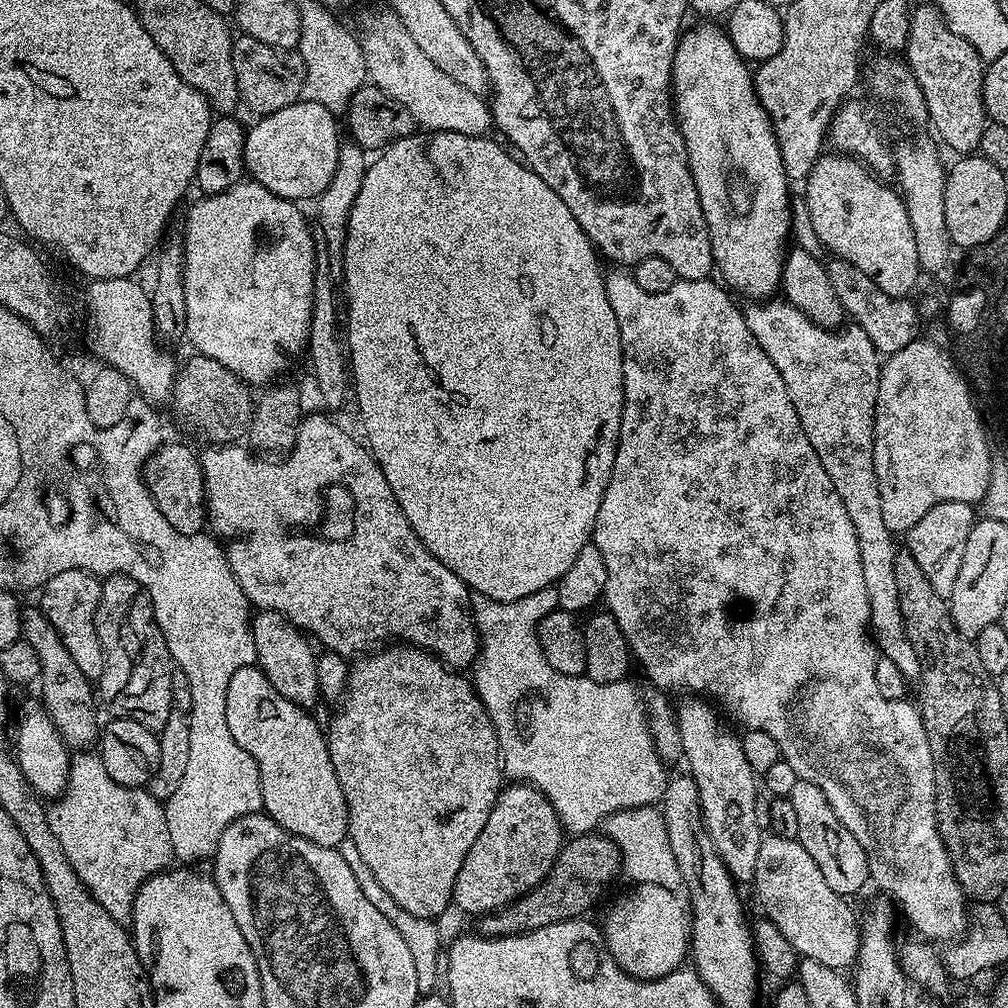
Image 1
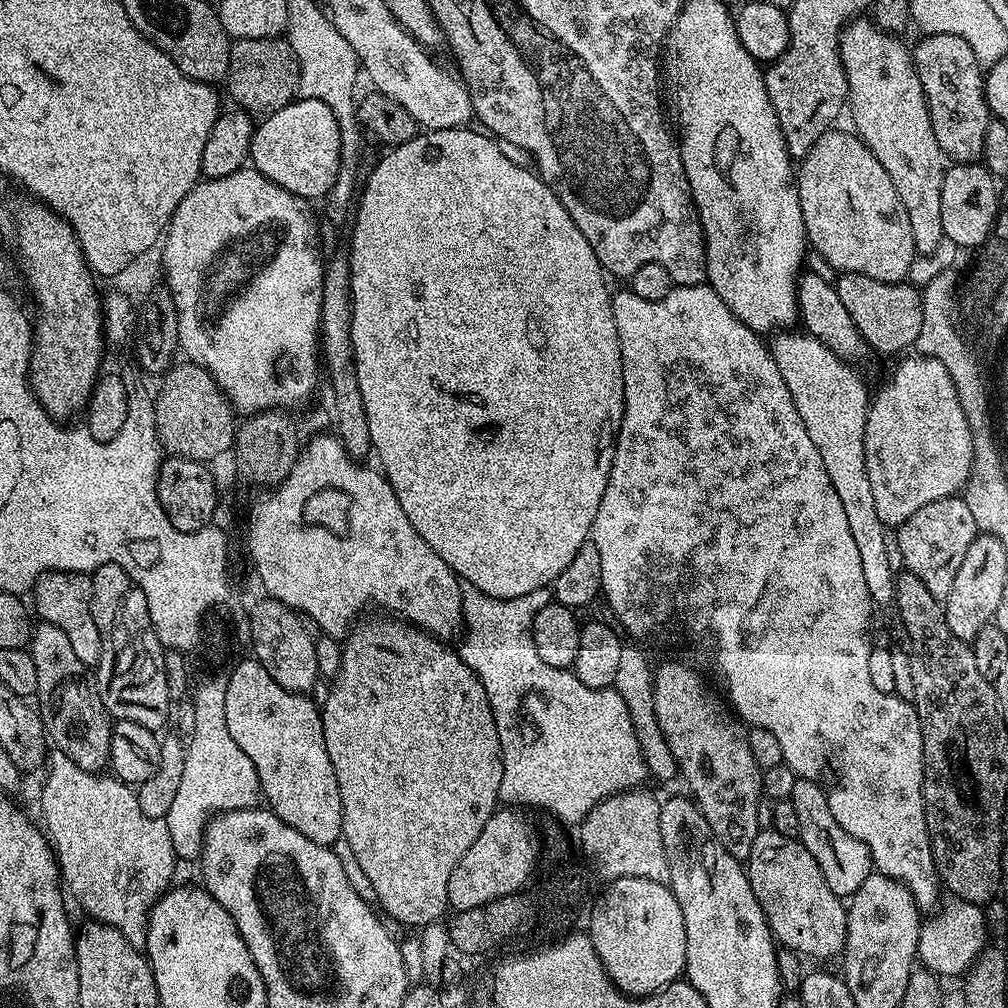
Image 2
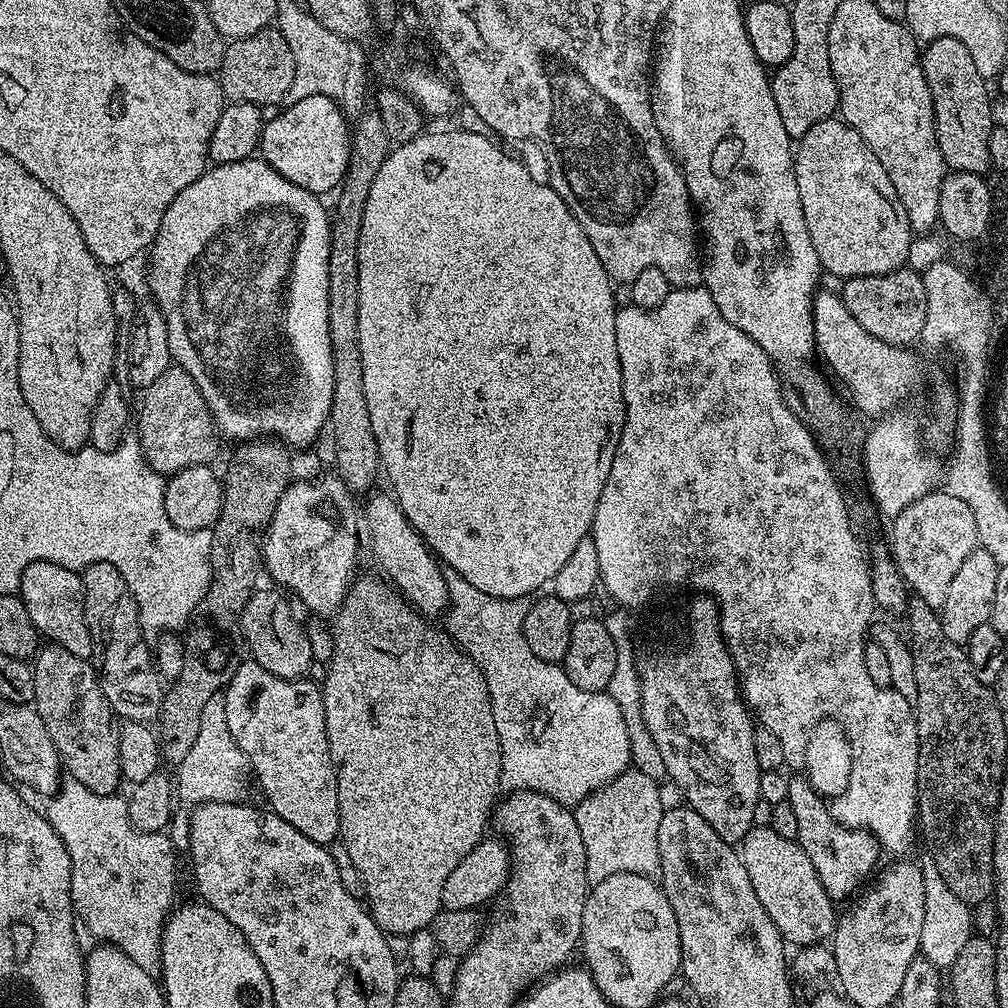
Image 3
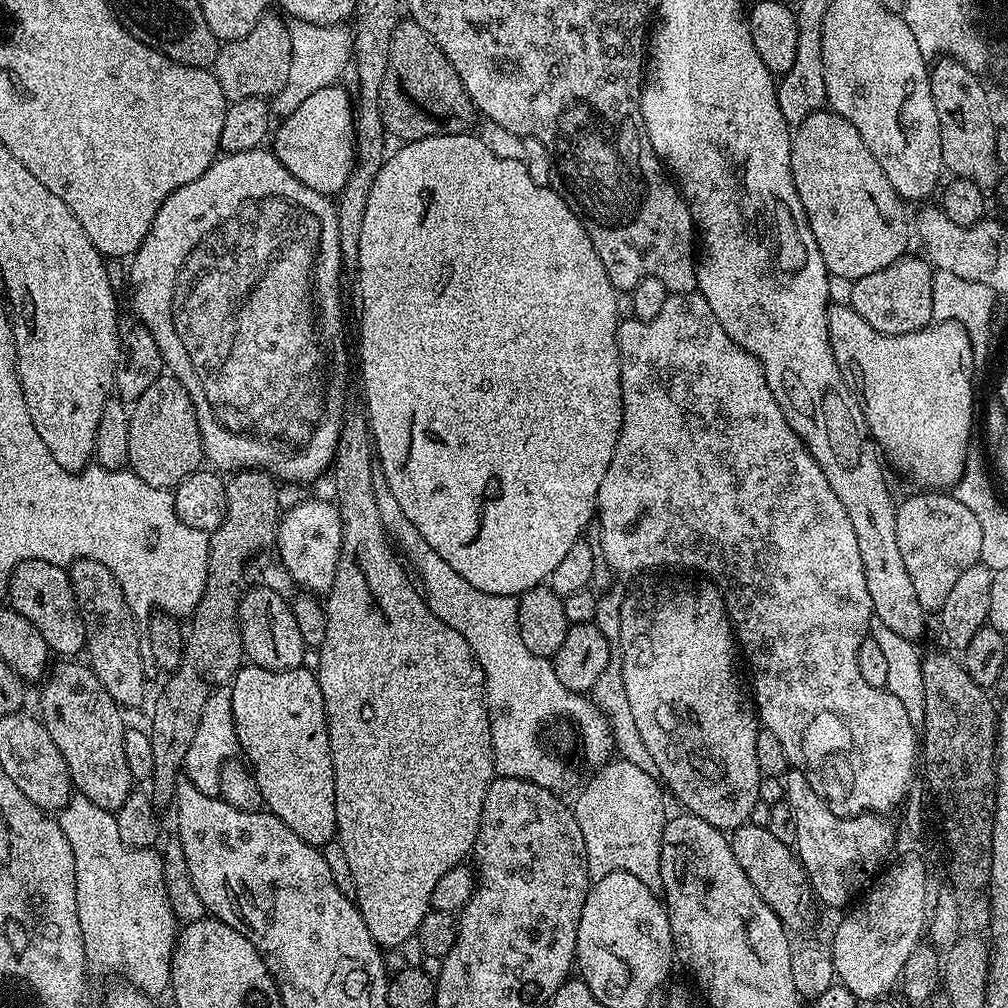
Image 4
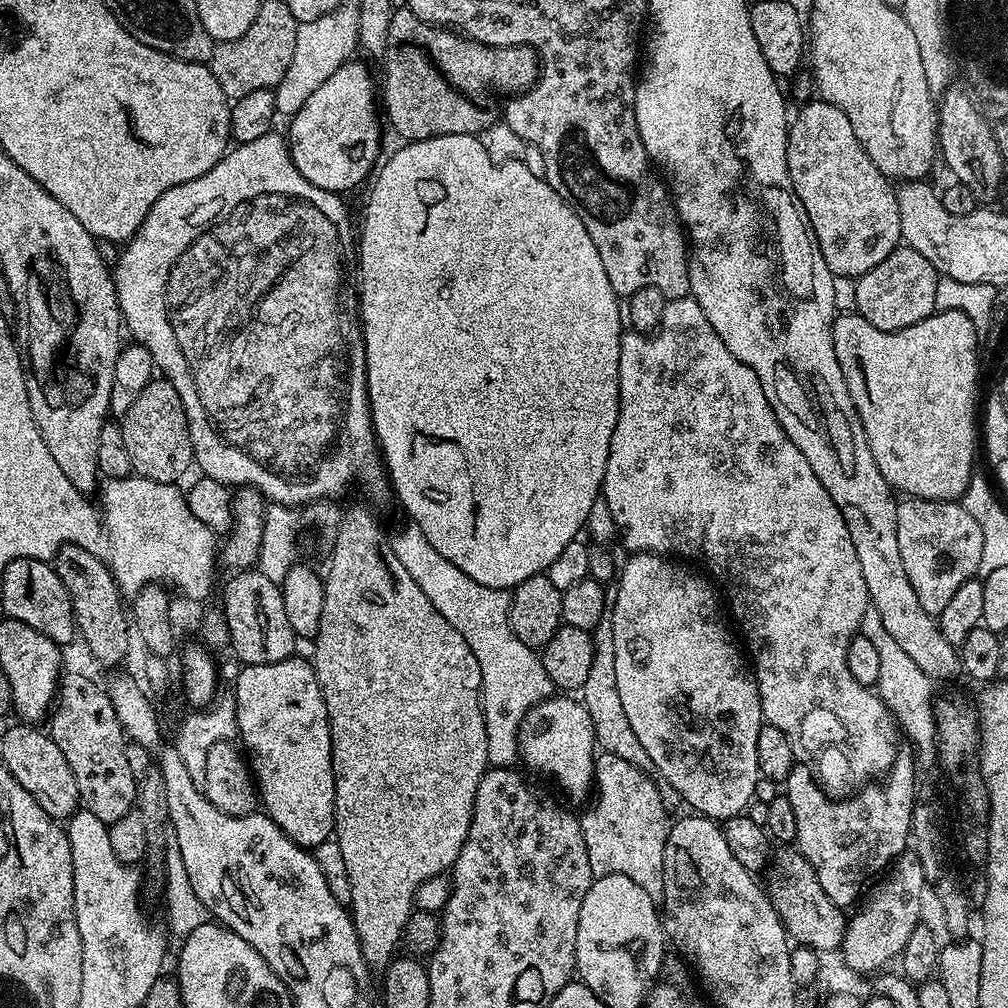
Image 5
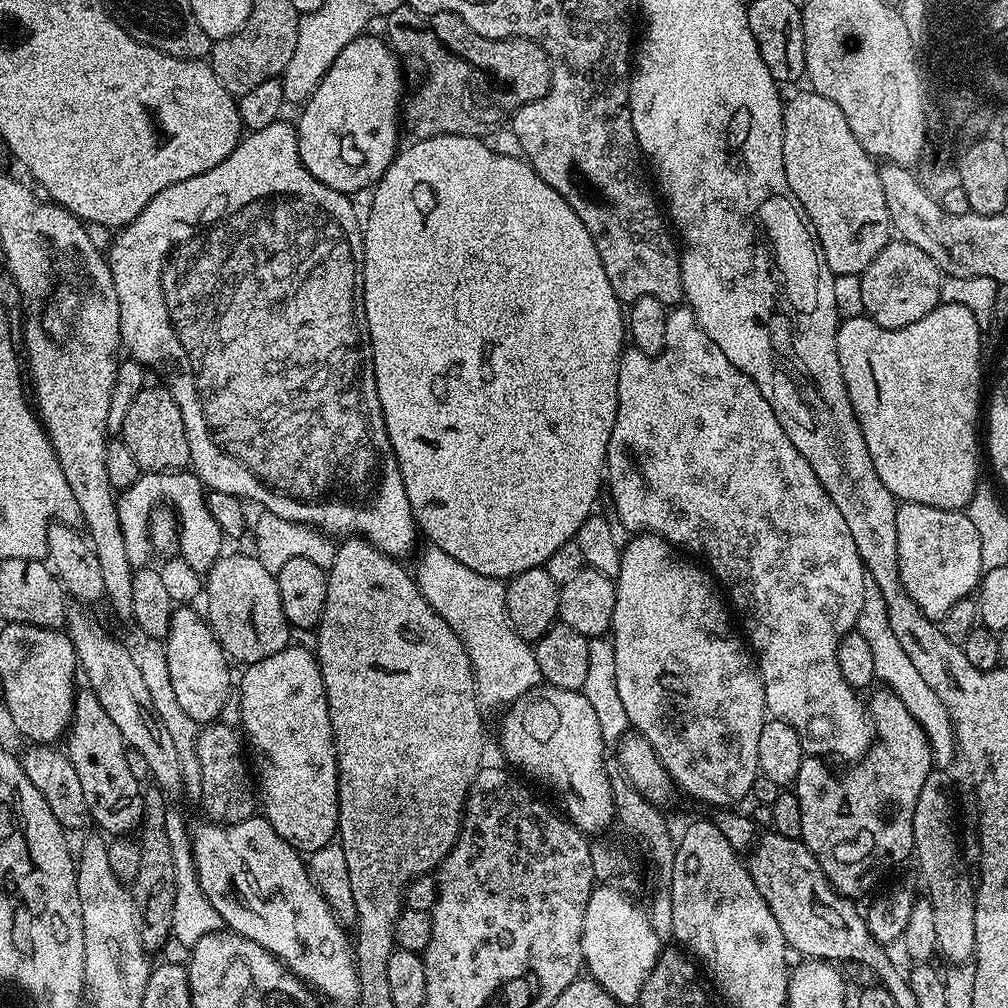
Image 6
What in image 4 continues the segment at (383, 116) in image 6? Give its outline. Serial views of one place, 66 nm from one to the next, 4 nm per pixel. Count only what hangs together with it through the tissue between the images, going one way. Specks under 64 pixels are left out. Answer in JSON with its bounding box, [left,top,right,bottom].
[270,86,356,198]

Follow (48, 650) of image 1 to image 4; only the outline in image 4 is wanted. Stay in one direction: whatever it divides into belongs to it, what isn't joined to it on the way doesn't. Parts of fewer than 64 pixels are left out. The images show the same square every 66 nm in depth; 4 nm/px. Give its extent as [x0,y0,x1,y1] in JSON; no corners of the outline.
[39,658,134,813]

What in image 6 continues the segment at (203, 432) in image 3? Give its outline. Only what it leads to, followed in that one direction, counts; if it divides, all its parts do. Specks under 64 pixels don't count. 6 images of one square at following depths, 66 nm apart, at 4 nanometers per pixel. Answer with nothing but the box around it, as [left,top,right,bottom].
[119,386,190,472]

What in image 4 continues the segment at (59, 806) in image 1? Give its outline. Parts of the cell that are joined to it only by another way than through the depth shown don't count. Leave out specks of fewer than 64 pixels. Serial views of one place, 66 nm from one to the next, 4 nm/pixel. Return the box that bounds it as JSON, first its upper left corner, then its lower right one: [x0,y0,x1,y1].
[58,794,178,997]

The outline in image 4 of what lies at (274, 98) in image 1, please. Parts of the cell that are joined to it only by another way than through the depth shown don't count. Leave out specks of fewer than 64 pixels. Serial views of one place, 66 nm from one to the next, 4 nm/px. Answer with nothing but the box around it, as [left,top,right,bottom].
[214,14,292,102]

